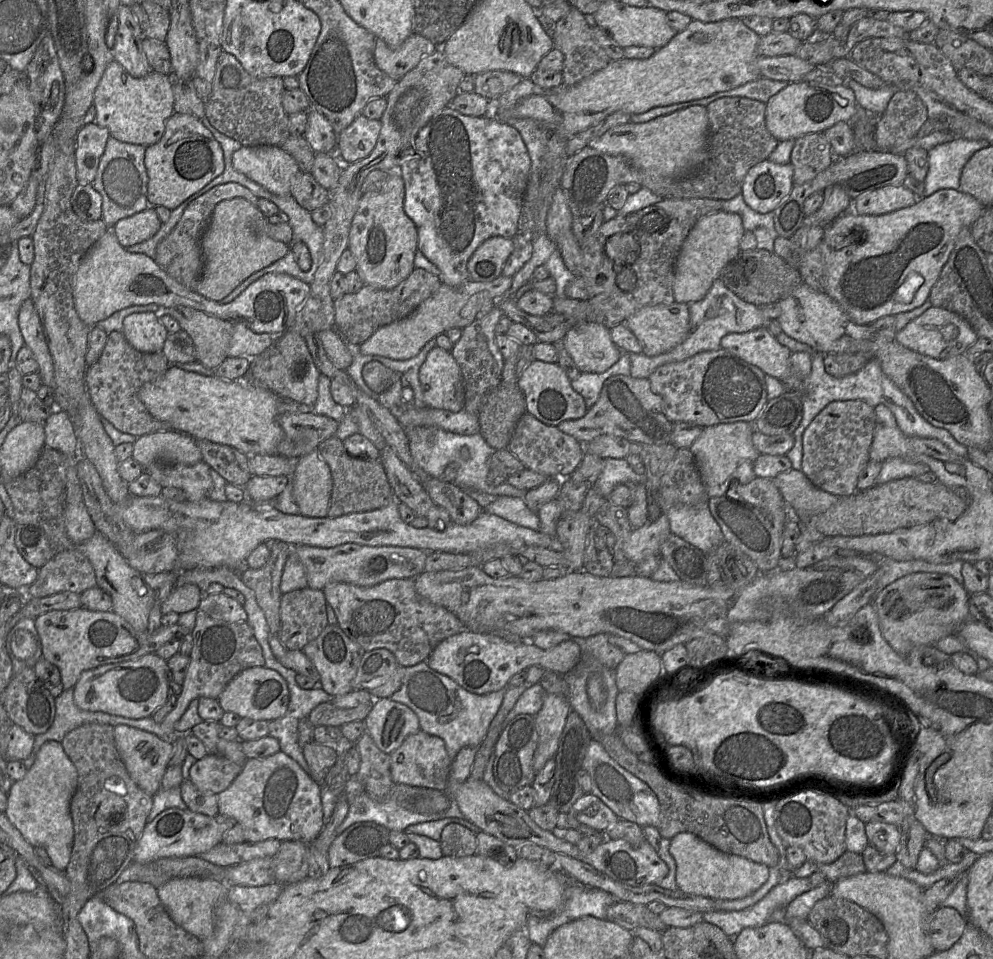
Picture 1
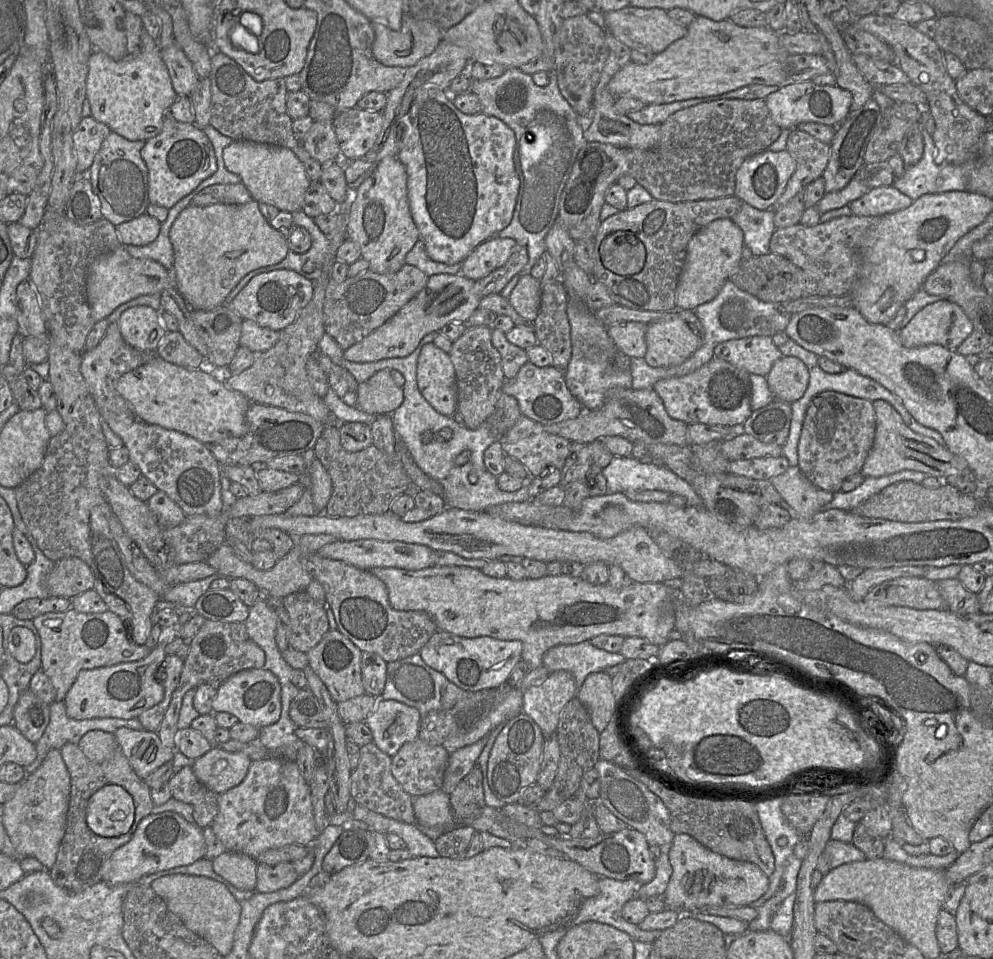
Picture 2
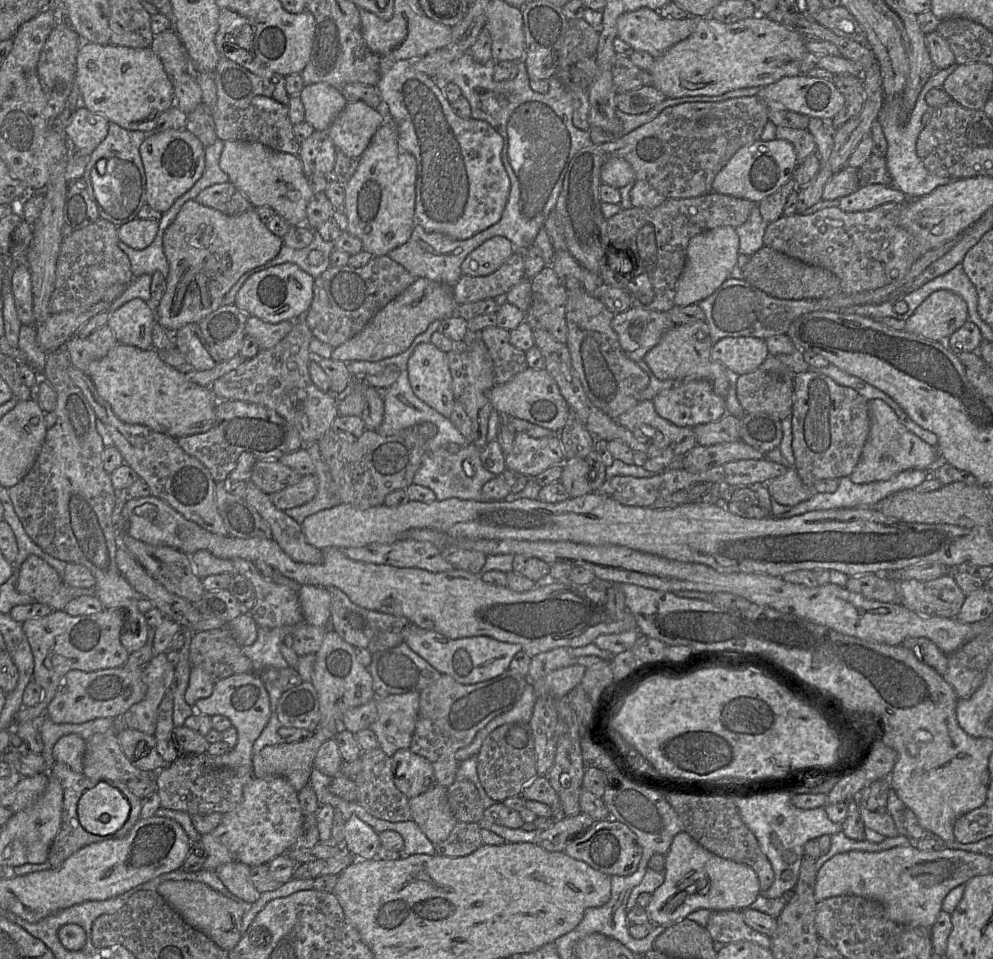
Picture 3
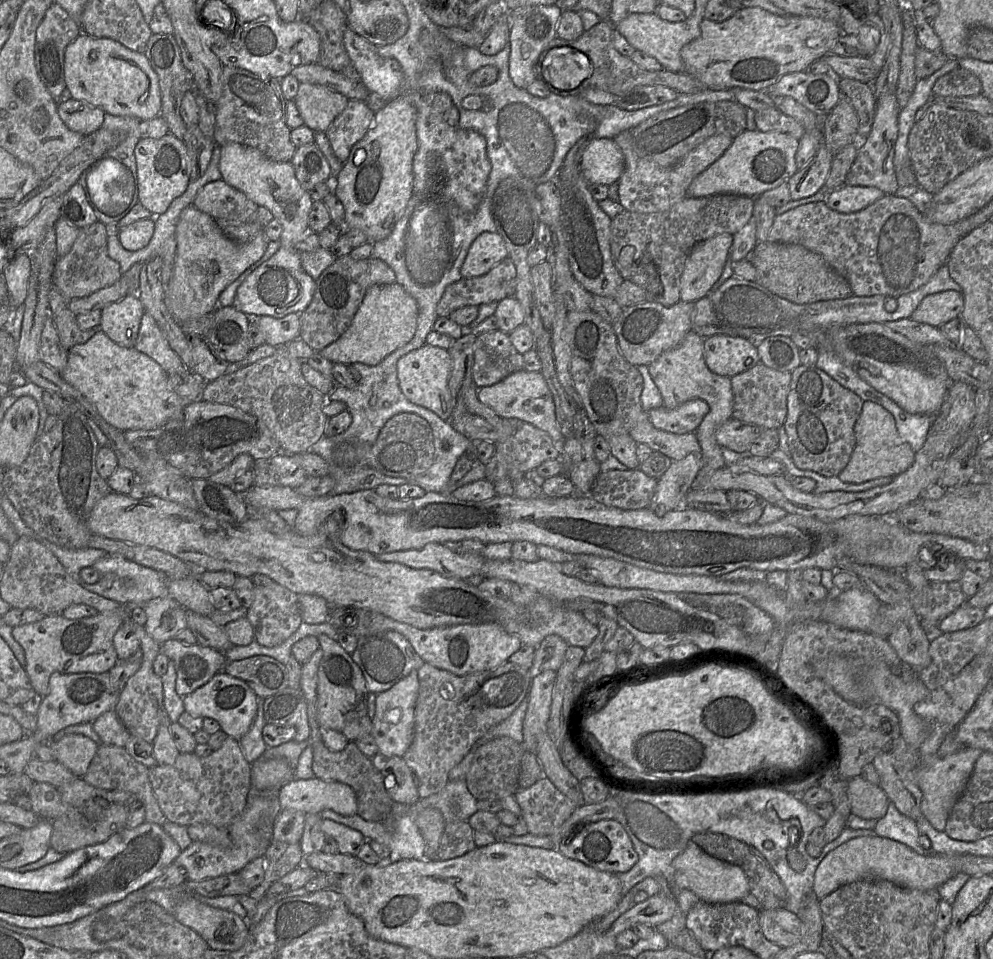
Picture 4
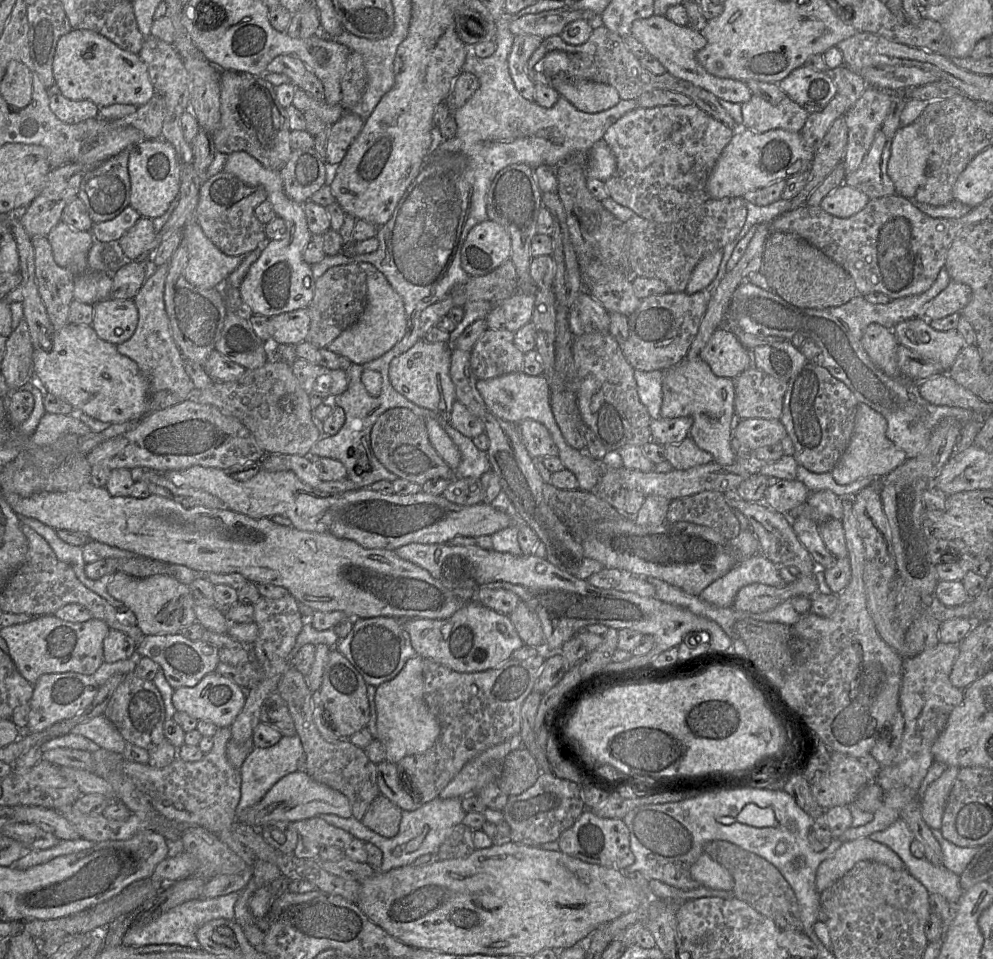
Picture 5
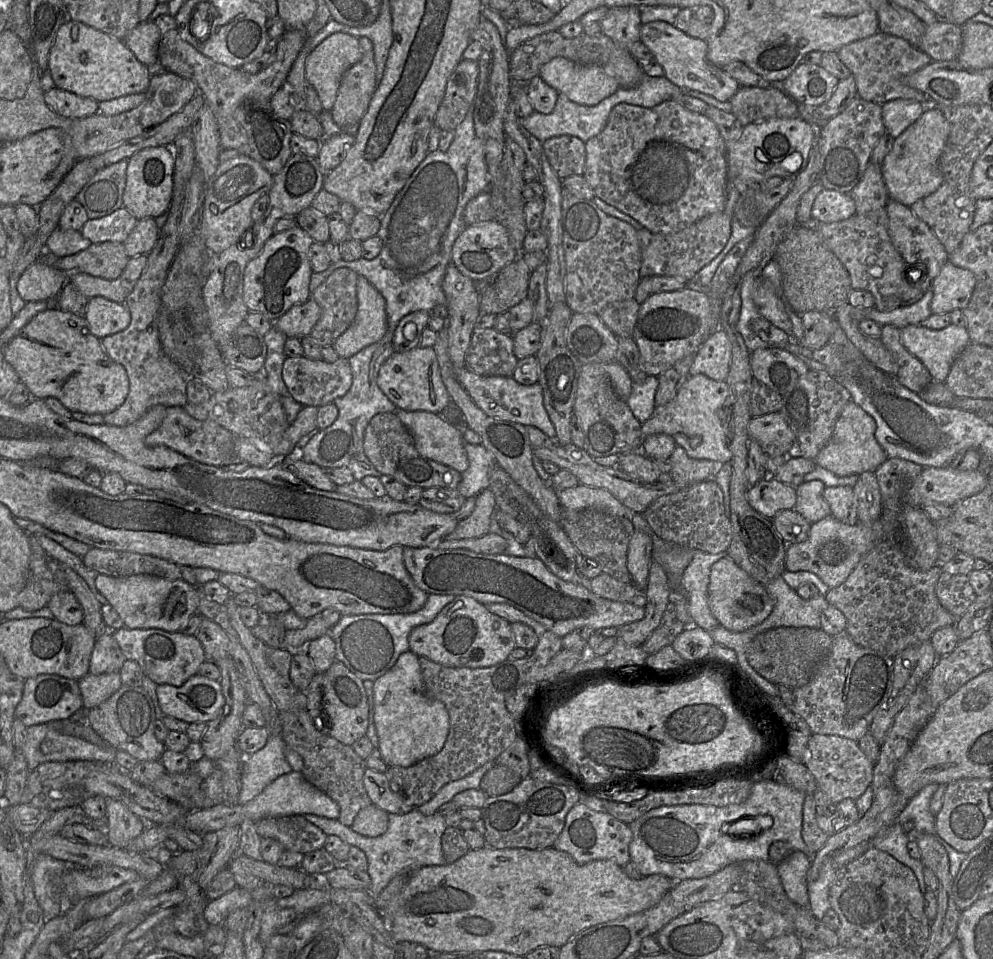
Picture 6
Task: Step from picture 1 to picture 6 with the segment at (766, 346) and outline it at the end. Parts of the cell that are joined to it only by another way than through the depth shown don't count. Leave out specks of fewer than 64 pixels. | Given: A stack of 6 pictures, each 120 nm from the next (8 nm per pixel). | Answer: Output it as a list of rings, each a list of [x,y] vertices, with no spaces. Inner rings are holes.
[[[718,328],[699,347],[690,367],[690,376],[703,374],[715,381],[726,381],[732,360],[732,346],[727,333]]]

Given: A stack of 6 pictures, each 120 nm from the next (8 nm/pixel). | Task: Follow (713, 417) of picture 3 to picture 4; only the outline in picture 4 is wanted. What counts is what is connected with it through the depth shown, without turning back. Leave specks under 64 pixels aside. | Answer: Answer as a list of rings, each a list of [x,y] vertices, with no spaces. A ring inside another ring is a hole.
[[[696,398],[673,409],[661,406],[647,413],[655,428],[675,434],[685,434],[695,432],[709,410],[707,402]]]

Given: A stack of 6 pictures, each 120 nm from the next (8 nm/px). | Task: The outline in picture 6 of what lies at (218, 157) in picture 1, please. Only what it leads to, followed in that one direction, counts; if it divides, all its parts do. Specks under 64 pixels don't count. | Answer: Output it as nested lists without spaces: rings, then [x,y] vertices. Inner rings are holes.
[[[171,146],[142,149],[128,159],[126,182],[123,192],[123,207],[137,220],[156,218],[168,213],[172,200],[174,151]]]

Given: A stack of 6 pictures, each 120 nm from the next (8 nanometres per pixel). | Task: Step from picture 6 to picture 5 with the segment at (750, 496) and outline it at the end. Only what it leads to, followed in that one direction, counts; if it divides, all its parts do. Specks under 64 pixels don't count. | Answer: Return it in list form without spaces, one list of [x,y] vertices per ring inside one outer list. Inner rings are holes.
[[[775,479],[771,480],[767,487],[762,502],[776,512],[788,514],[806,503],[810,493],[811,491],[797,479]]]

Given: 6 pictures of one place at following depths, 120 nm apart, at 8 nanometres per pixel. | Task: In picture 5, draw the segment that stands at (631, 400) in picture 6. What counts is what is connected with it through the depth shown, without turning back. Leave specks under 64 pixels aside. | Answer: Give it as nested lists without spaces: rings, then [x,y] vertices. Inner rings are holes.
[[[634,371],[640,402],[646,407],[651,419],[658,419],[662,406],[663,371]]]

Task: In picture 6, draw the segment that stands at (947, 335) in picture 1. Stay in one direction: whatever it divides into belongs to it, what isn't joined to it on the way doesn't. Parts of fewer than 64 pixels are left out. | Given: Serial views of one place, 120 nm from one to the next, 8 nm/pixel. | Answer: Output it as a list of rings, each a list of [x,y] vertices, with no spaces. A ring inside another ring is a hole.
[[[947,261],[932,282],[931,290],[934,294],[930,304],[932,314],[951,313],[953,310],[966,308],[975,284],[975,276],[970,270]]]

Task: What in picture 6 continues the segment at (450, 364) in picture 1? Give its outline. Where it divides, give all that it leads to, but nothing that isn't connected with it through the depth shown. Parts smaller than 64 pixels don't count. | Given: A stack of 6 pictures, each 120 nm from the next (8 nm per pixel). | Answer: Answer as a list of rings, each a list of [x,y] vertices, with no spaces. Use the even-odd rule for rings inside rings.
[[[418,346],[405,352],[394,352],[381,366],[377,385],[397,408],[405,411],[428,411],[440,414],[451,401],[441,379],[433,346]]]

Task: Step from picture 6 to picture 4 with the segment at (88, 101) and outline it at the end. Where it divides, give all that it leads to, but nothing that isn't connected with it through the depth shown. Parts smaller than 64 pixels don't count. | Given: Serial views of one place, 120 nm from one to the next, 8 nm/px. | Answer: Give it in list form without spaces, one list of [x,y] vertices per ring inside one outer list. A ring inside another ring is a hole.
[[[73,98],[57,103],[57,112],[72,131],[88,136],[102,127],[105,112]]]

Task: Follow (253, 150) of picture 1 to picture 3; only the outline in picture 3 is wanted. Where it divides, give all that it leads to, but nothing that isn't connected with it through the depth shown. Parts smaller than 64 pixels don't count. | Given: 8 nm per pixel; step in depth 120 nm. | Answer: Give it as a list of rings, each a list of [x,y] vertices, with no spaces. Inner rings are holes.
[[[249,141],[224,142],[219,166],[231,182],[253,205],[267,206],[283,217],[290,226],[304,224],[306,207],[313,192],[303,173],[298,155],[279,152],[261,143]]]

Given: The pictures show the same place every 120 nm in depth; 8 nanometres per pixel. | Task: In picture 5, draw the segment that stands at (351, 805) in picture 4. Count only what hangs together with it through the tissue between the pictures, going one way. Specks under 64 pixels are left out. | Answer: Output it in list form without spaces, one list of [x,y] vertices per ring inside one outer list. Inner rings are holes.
[[[296,770],[280,779],[267,794],[255,805],[237,815],[236,820],[250,827],[260,827],[270,821],[299,821],[318,817],[319,814],[333,814],[342,818],[352,817],[348,798],[341,792],[315,781],[306,772]]]

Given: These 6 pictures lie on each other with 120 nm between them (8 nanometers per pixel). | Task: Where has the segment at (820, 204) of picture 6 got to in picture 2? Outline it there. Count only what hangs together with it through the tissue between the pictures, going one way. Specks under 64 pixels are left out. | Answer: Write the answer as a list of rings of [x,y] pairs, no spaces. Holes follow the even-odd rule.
[[[894,186],[871,188],[848,204],[855,216],[884,216],[911,206],[913,200]]]

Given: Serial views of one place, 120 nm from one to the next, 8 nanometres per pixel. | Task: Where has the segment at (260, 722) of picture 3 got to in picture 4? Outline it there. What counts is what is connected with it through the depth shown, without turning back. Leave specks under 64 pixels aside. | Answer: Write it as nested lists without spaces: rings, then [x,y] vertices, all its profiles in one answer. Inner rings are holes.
[[[221,671],[215,674],[206,684],[183,697],[183,704],[185,712],[202,718],[213,718],[220,724],[221,731],[238,741],[249,731],[255,719],[258,709],[258,697],[246,682]]]

